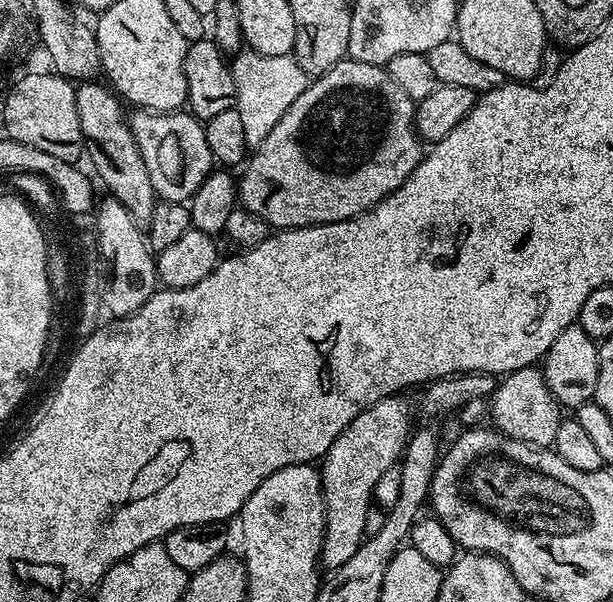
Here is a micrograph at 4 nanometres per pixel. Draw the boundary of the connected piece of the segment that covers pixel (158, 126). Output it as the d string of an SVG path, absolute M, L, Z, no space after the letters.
M184 110L174 112L133 111L130 116L134 142L138 142L138 150L142 154L142 162L146 162L146 171L150 173L150 182L154 182L154 190L160 200L191 201L192 195L202 186L202 182L214 171L214 161L210 154L210 146L206 146L204 124L195 116Z

